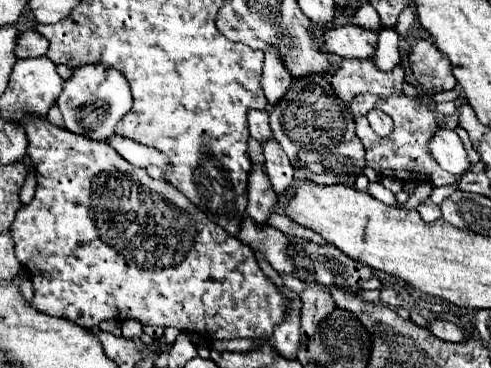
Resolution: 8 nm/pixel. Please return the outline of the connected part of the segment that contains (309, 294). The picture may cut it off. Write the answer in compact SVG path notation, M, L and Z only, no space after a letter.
M297 275L299 279L307 281L311 287L305 289L299 297L303 303L303 313L301 313L301 331L303 331L303 339L301 343L307 343L309 339L315 339L315 331L319 327L319 323L335 309L335 301L331 295L327 295L323 289L323 285L315 283L313 279L307 279L307 275Z

